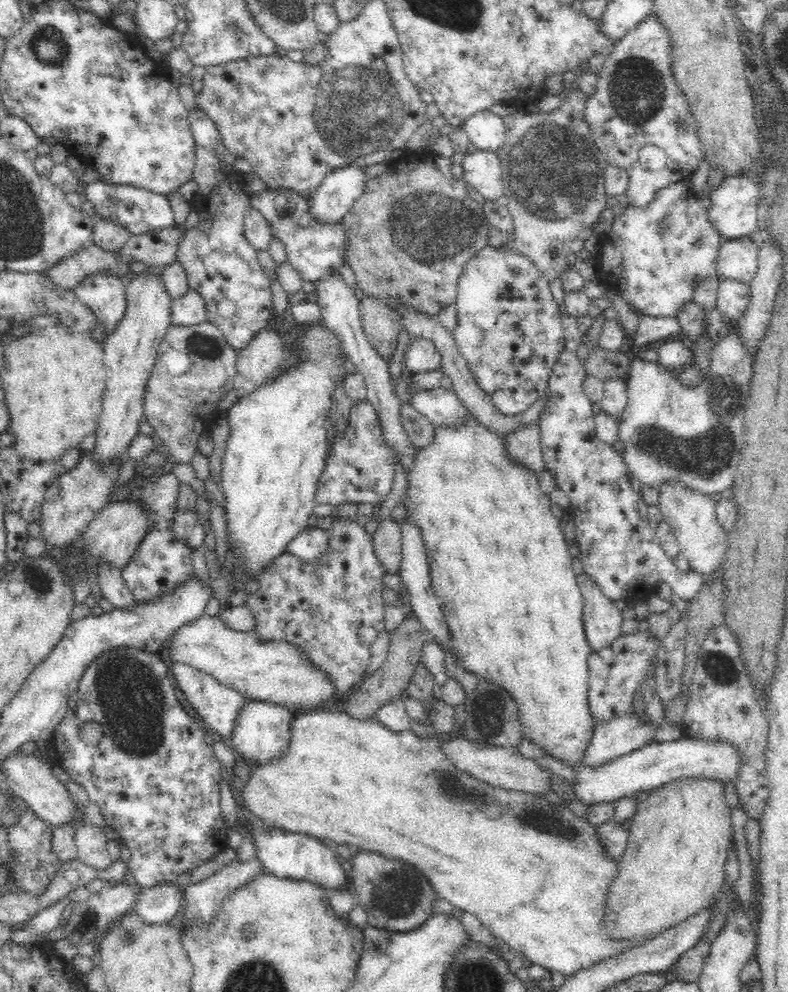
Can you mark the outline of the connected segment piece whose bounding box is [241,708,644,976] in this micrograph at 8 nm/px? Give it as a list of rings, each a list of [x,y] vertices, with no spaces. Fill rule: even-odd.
[[[312,709],[307,712],[294,713],[291,721],[289,750],[273,765],[250,765],[249,780],[241,790],[243,803],[253,814],[262,819],[264,824],[272,828],[304,833],[333,846],[346,844],[354,850],[380,853],[386,858],[398,859],[414,866],[432,885],[435,899],[442,898],[450,903],[458,915],[470,913],[477,916],[480,924],[484,925],[492,936],[506,942],[512,949],[522,952],[526,963],[540,964],[548,971],[556,970],[566,976],[580,968],[588,968],[592,966],[592,962],[596,964],[598,960],[606,956],[614,956],[622,950],[643,944],[644,941],[629,944],[629,942],[610,942],[602,938],[604,935],[603,930],[600,930],[598,918],[602,918],[602,910],[604,910],[602,902],[606,900],[606,886],[616,874],[618,860],[602,852],[602,845],[598,845],[598,835],[596,835],[594,825],[588,823],[584,817],[574,814],[568,806],[551,803],[544,796],[533,795],[530,792],[504,790],[470,777],[466,772],[454,768],[448,759],[444,759],[440,744],[440,739],[430,736],[420,737],[411,728],[402,732],[393,731],[386,728],[376,718],[366,721],[356,720],[340,709]]]

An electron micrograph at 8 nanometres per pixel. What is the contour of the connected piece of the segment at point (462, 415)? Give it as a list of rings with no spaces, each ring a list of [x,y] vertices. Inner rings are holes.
[[[441,386],[429,390],[411,389],[411,404],[424,415],[435,428],[466,428],[474,418],[468,408],[458,399],[454,390]]]

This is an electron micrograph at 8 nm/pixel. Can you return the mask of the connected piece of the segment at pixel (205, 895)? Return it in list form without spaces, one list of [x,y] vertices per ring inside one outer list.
[[[256,854],[256,859],[248,862],[238,862],[236,859],[198,884],[190,883],[184,891],[187,905],[182,919],[183,927],[187,926],[186,922],[198,918],[210,922],[211,916],[218,912],[223,900],[234,890],[254,882],[254,878],[264,874],[266,868]]]

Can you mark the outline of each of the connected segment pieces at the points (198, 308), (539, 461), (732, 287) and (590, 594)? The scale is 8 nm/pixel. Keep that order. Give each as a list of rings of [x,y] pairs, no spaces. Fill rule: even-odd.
[[[188,289],[180,298],[170,302],[170,324],[193,326],[207,320],[204,297],[197,291]]]
[[[537,424],[528,426],[526,430],[518,430],[517,433],[507,434],[502,444],[503,453],[516,466],[520,464],[537,474],[545,469]]]
[[[720,279],[716,309],[730,323],[735,322],[750,302],[749,285],[732,279]]]
[[[578,574],[577,583],[583,596],[584,630],[590,648],[594,651],[608,648],[622,634],[621,611],[589,574]]]

